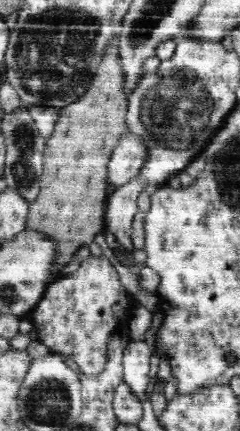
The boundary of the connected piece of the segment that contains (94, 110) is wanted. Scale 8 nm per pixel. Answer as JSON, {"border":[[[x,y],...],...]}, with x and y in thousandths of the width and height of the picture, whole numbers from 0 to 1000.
{"border":[[[496,70],[463,84],[450,104],[425,116],[417,148],[400,153],[383,190],[333,218],[333,227],[246,255],[246,269],[213,316],[188,325],[183,413],[154,466],[121,480],[108,527],[154,527],[158,534],[204,536],[258,564],[254,613],[275,613],[338,568],[388,561],[392,545],[429,538],[438,527],[438,478],[446,439],[446,376],[458,353],[492,341],[508,320],[525,318],[538,209],[529,206],[529,167],[517,135],[504,132]]]}

